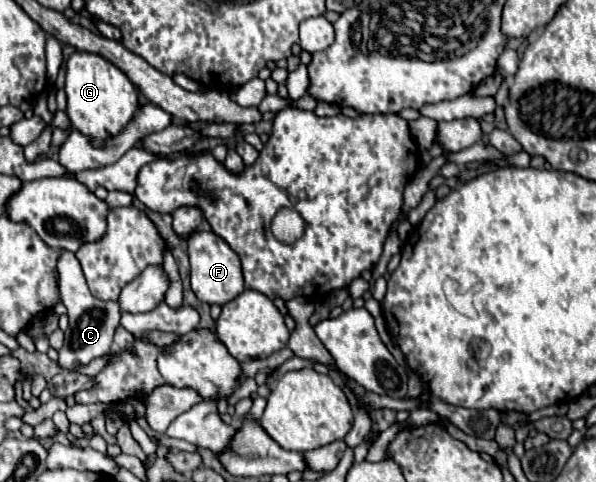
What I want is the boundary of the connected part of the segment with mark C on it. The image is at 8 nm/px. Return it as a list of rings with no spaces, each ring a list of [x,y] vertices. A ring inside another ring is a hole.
[[[61,251],[57,269],[59,269],[61,301],[67,307],[67,315],[69,315],[69,329],[65,331],[65,343],[59,351],[59,365],[63,369],[75,369],[77,365],[89,363],[91,359],[103,357],[111,351],[113,335],[121,319],[121,307],[117,301],[101,301],[91,295],[81,265],[71,251]]]

